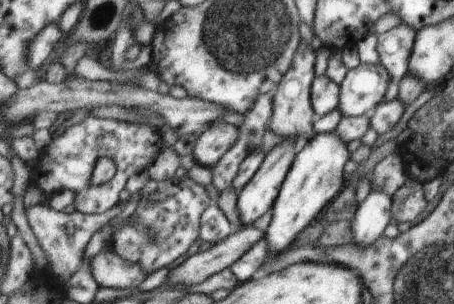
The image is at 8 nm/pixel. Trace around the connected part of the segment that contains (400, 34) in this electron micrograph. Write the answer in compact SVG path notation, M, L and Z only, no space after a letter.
M407 23L378 35L377 49L381 65L387 69L391 77L389 89L383 97L383 103L398 99L399 81L408 71L409 58L415 43L416 31Z

